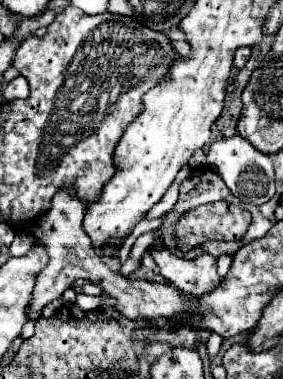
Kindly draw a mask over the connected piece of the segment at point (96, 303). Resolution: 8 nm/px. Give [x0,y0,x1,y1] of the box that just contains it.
[76,293,109,311]

